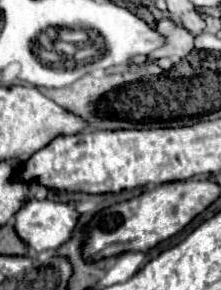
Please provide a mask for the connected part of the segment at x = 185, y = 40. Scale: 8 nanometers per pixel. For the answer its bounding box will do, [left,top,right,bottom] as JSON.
[148,19,194,61]

